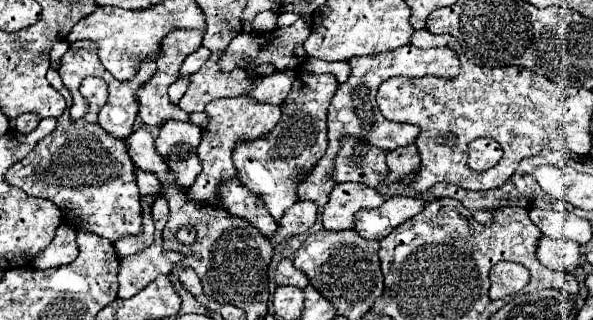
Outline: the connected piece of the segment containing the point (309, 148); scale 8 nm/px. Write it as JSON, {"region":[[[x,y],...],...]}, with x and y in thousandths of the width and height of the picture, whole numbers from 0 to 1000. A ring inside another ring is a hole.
{"region":[[[499,225],[499,250],[486,306],[476,319],[476,369],[469,394],[445,431],[425,444],[405,444],[395,463],[395,519],[401,531],[405,569],[438,613],[449,656],[472,694],[482,650],[503,631],[499,581],[506,575],[509,550],[526,531],[533,500],[546,488],[553,463],[550,425],[550,356],[556,313],[567,288],[567,244],[560,231],[516,231]]]}

